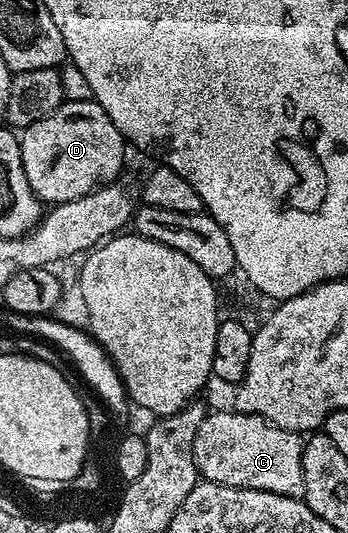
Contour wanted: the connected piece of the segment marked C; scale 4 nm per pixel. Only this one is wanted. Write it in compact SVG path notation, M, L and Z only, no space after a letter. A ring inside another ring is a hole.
M234 410L212 411L201 422L201 430L197 430L193 458L204 480L234 488L302 497L303 446L300 433L281 430L260 416Z

